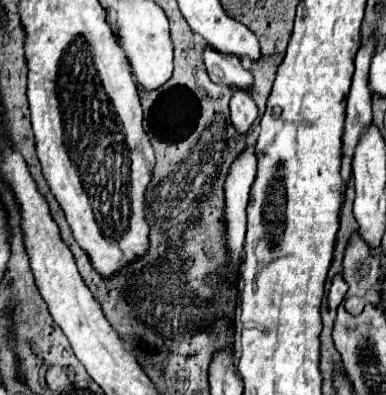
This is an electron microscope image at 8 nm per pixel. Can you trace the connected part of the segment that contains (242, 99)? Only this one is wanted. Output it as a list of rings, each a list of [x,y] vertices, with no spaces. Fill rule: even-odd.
[[[234,87],[232,91],[234,91],[232,99],[230,99],[232,125],[238,129],[238,133],[246,133],[256,119],[256,103],[248,89]]]

